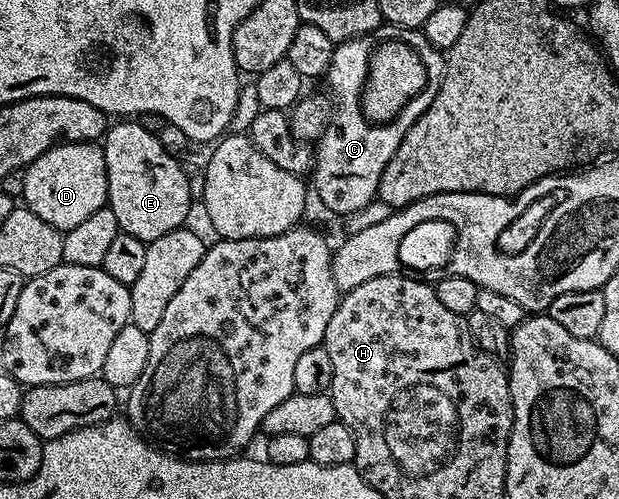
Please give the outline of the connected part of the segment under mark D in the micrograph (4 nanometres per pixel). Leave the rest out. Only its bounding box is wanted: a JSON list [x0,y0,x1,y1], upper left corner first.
[21,141,108,230]

